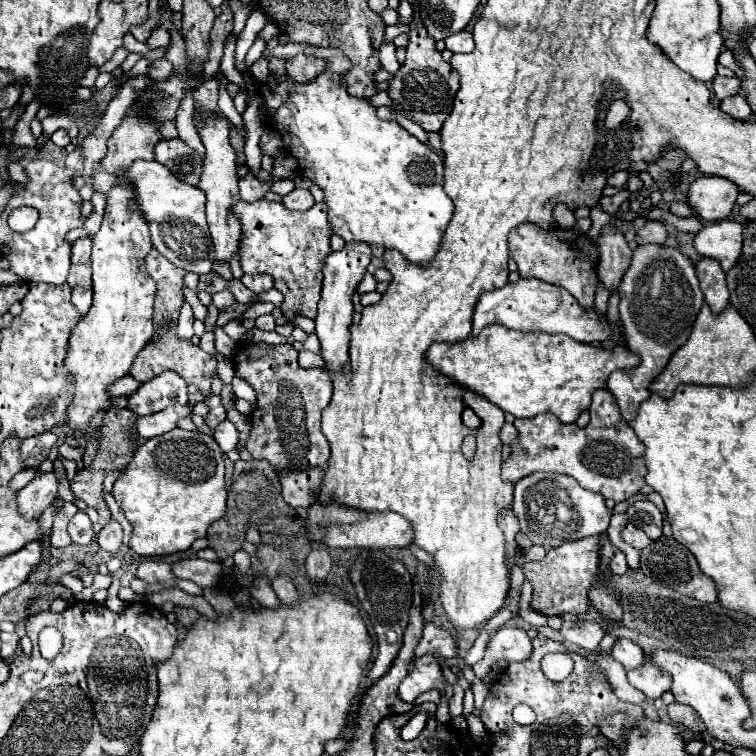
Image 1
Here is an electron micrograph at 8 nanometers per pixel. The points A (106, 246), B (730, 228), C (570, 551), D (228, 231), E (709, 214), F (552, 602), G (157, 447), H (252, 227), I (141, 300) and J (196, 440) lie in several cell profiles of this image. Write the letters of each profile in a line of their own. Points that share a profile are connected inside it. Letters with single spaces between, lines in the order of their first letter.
A I
B
C F
D
E
G J
H

